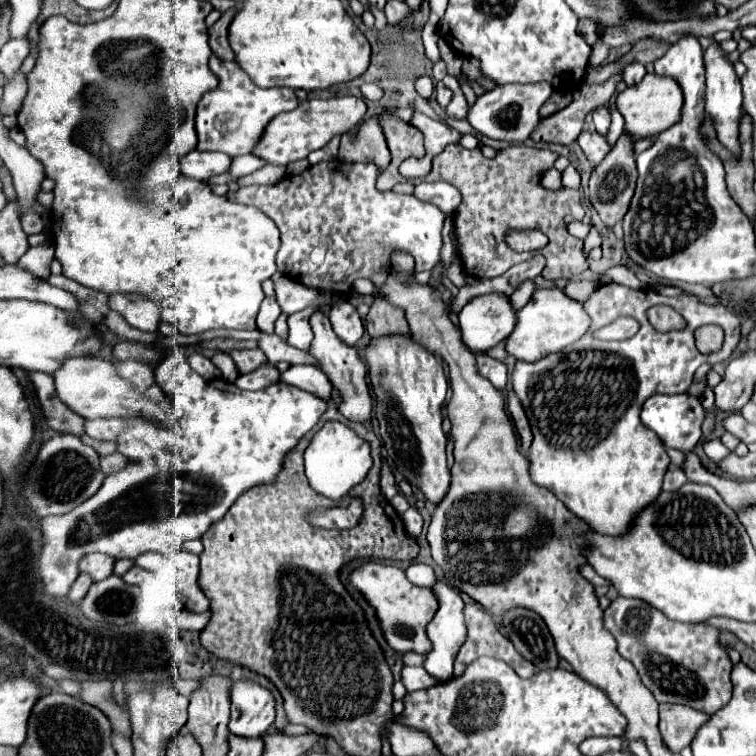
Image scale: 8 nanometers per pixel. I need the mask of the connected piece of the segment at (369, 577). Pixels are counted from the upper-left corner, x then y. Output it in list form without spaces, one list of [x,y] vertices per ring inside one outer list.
[[[363,562],[351,572],[349,580],[353,588],[357,588],[369,602],[369,606],[375,610],[383,636],[395,652],[405,654],[409,650],[415,650],[419,654],[427,654],[431,650],[431,642],[425,636],[425,624],[429,624],[429,620],[437,612],[437,600],[431,588],[411,584],[399,566],[381,562]]]

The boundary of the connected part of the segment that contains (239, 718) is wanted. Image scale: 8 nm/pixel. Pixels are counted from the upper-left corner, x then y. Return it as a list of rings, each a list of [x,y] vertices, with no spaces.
[[[239,680],[231,688],[229,730],[237,736],[257,738],[275,720],[275,696],[251,680]]]

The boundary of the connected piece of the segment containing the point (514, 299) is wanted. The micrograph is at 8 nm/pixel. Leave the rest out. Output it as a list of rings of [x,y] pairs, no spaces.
[[[527,280],[515,290],[510,296],[511,304],[513,304],[513,310],[515,310],[515,312],[520,311],[521,308],[527,304],[535,289],[535,283],[531,280]]]

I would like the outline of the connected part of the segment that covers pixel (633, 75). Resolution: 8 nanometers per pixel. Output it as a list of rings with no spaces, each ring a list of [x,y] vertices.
[[[629,64],[629,68],[625,68],[623,72],[623,82],[627,86],[635,86],[641,82],[643,76],[645,76],[645,68],[641,64]]]

